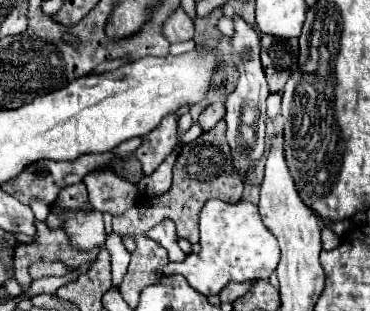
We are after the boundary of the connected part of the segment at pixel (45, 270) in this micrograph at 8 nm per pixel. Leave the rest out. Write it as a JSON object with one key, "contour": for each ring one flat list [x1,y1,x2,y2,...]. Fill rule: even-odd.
{"contour":[[41,261,33,263,29,269,33,279,39,279,43,275,67,275,67,271,69,269,63,263,41,263]]}

